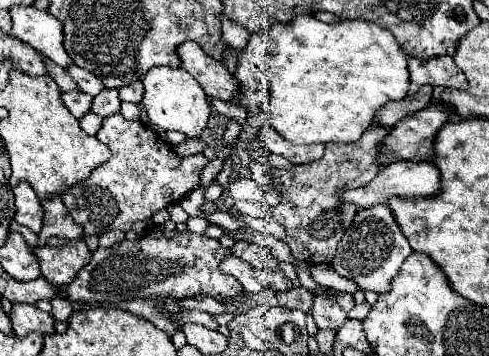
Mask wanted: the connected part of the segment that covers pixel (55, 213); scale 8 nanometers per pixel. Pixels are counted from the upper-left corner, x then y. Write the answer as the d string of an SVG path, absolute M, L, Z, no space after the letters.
M53 197L49 201L43 201L41 205L45 209L45 217L43 217L43 229L39 233L39 245L43 245L49 237L61 237L69 241L83 239L81 225L75 223L73 217L65 211L61 197Z

